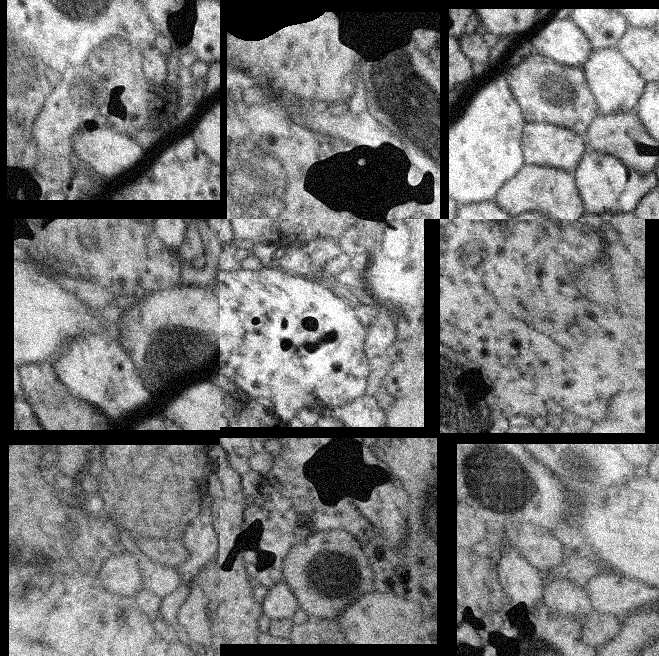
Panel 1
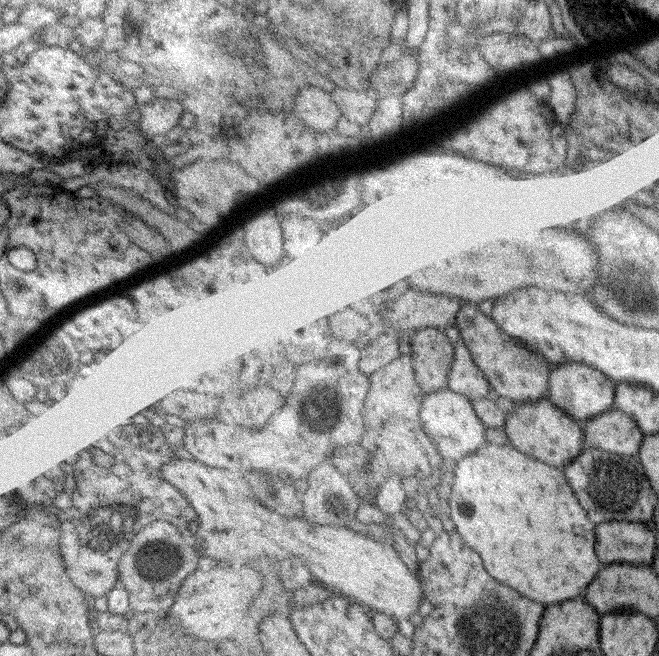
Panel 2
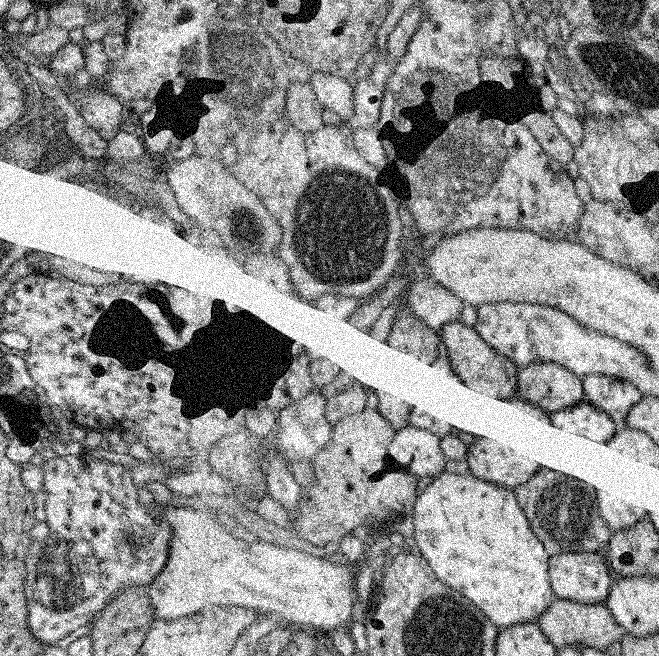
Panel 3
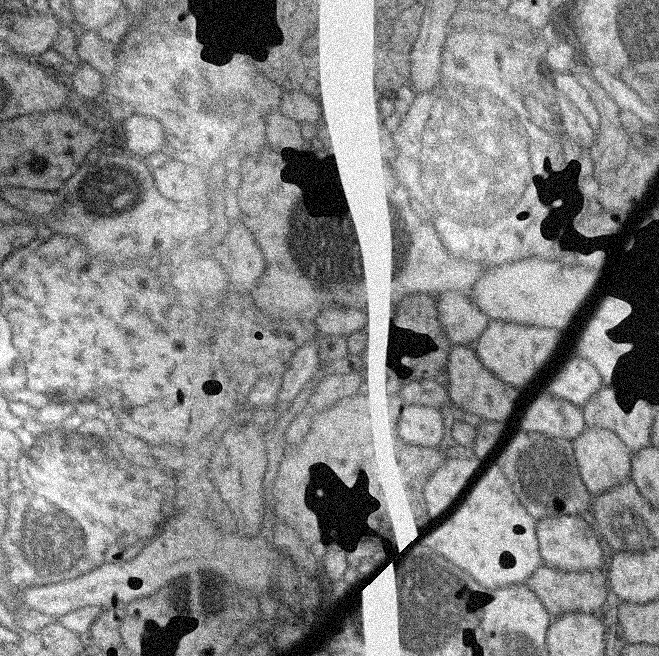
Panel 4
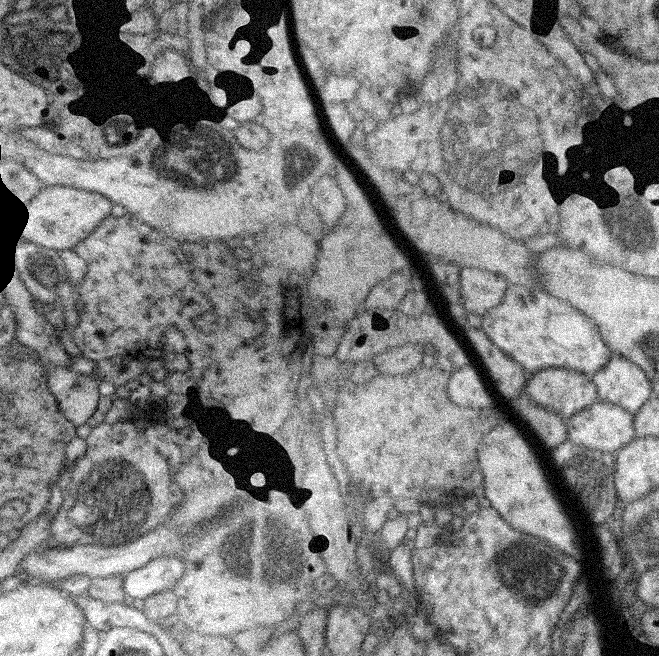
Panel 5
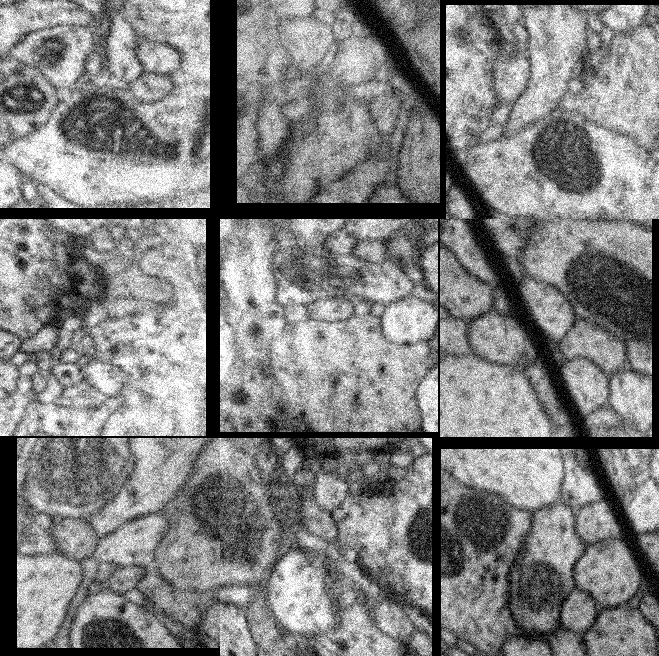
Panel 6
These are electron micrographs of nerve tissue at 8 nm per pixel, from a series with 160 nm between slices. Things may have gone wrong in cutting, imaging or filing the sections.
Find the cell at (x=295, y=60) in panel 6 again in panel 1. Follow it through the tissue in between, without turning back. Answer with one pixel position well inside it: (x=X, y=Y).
(x=123, y=576)

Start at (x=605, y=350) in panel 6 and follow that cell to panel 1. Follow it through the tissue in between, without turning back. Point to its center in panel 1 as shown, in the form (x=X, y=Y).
(x=650, y=52)

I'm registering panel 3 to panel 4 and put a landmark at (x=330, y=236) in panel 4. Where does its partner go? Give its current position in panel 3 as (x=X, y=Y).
(x=339, y=225)

